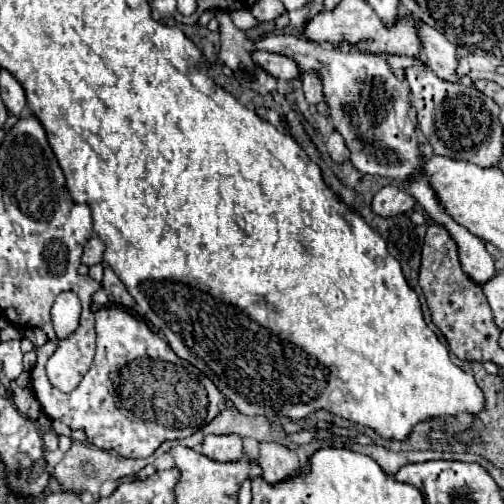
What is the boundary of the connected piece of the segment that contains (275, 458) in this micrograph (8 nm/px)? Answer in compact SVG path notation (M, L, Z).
M259 442L257 466L263 470L263 478L271 484L303 470L297 452L277 442Z

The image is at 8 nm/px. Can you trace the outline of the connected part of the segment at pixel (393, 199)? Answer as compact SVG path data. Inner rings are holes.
M385 186L375 194L371 206L375 214L383 218L393 218L397 214L413 210L415 198L397 186Z

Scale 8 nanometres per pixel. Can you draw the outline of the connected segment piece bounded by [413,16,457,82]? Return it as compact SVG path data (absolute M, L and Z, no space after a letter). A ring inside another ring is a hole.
M413 16L415 26L419 26L419 42L423 42L423 56L427 58L429 68L443 80L457 82L457 54L455 44L451 44L439 30L427 26L419 18Z

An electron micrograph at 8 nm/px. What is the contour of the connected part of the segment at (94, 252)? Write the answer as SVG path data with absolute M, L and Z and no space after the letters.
M91 236L87 242L85 242L85 250L83 250L83 264L87 266L93 266L93 264L99 264L103 260L103 252L105 252L105 242L97 236Z

